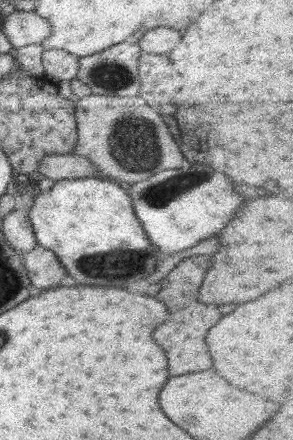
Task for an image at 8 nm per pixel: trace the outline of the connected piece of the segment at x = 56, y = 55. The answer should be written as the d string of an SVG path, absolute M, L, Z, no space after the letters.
M43 49L42 66L44 76L55 81L69 81L74 79L79 69L78 56L67 50Z

